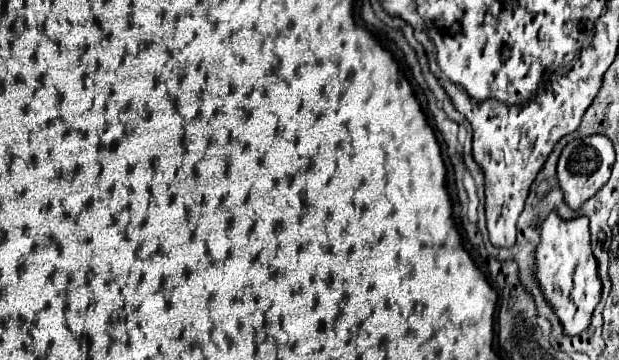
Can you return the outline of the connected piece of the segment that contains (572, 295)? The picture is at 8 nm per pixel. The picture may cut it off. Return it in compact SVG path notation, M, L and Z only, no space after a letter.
M551 212L541 226L541 244L537 248L537 278L543 288L545 300L555 308L563 322L565 334L579 336L591 326L593 312L601 300L601 278L599 266L591 252L589 240L589 218L579 216L573 220L561 220Z

